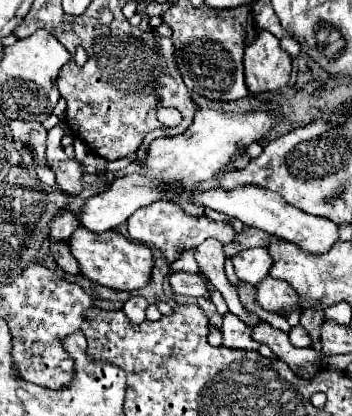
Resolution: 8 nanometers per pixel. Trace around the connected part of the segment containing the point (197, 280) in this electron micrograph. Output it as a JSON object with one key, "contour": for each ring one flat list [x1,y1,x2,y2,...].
{"contour":[[176,272,168,274,168,282,176,294,182,296,192,296,192,298,208,298,210,300,210,288,206,282,200,278,200,274,186,274,186,272]]}

